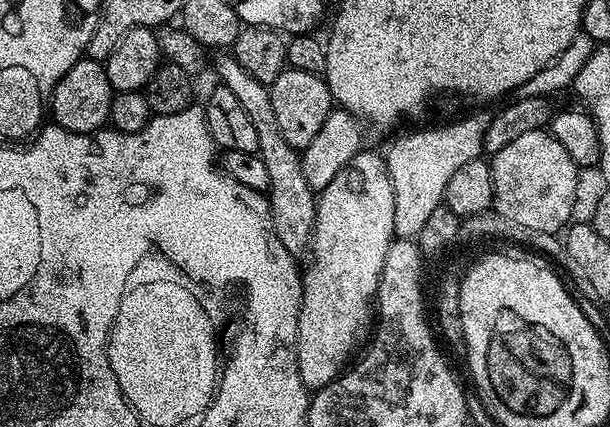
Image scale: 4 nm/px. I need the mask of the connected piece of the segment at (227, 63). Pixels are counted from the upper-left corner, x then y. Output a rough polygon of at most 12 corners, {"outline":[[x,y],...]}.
{"outline":[[232,54],[220,86],[243,104],[267,165],[275,237],[308,256],[318,196],[287,145],[268,86]]}

